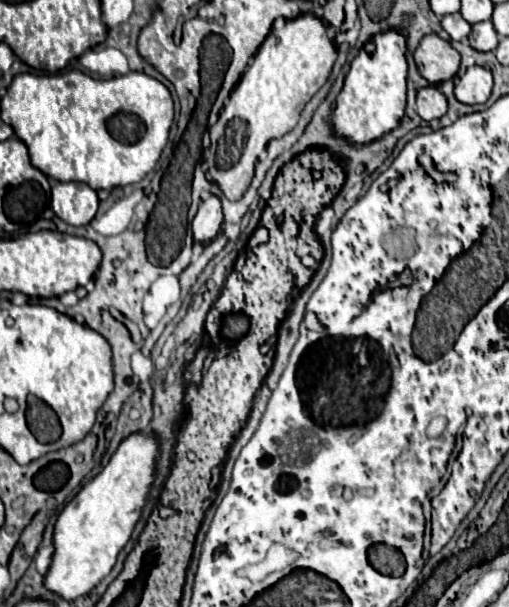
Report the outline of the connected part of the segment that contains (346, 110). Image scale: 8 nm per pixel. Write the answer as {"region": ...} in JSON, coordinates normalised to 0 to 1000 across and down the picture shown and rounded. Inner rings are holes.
{"region":[[[762,49],[735,59],[731,69],[735,86],[723,89],[711,82],[688,105],[688,119],[680,122],[648,194],[656,224],[676,227],[695,241],[727,237],[782,211],[798,178],[798,63],[778,49]]]}

